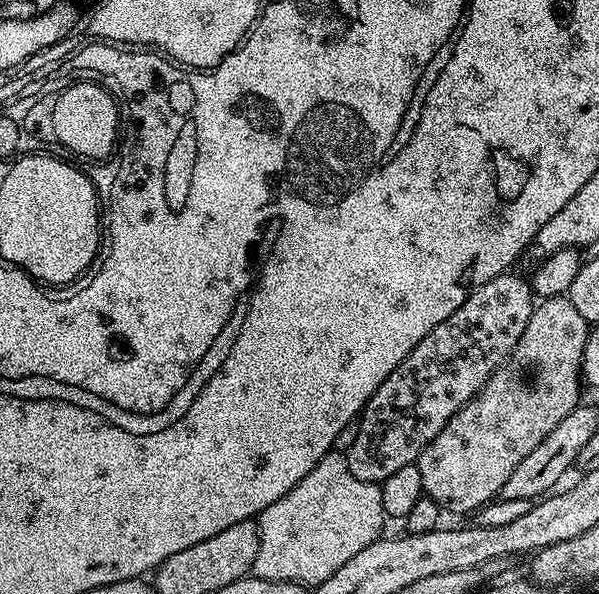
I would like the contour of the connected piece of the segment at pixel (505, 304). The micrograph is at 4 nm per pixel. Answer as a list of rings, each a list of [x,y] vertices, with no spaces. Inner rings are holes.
[[[508,272],[491,278],[491,282],[483,282],[451,318],[443,318],[443,322],[391,370],[383,386],[365,403],[359,417],[359,434],[345,452],[351,474],[363,482],[380,484],[391,478],[395,470],[414,463],[435,434],[449,424],[450,418],[481,391],[512,355],[534,307],[532,285],[515,272]]]

